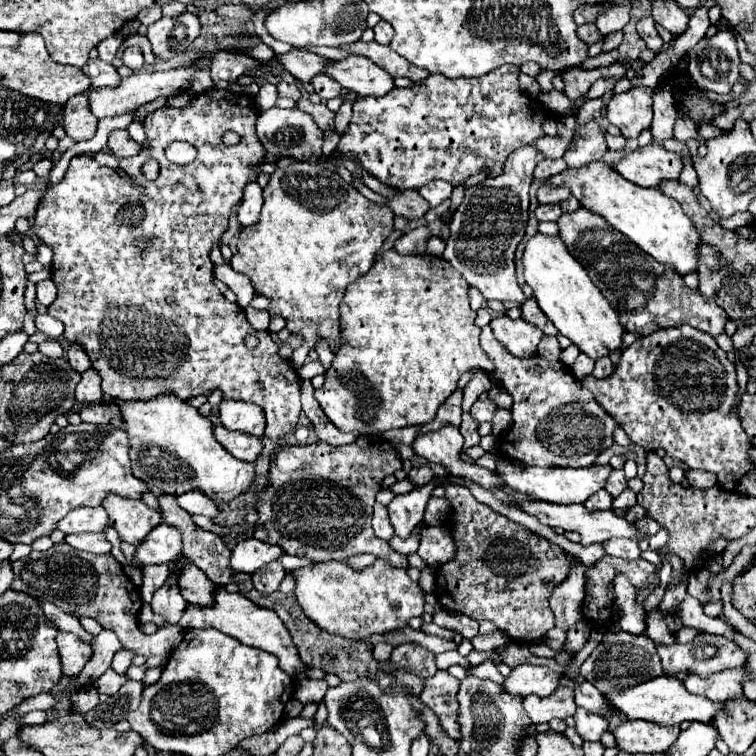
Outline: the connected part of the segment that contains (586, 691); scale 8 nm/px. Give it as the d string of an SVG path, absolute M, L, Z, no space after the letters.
M583 680L575 688L575 702L577 702L577 706L581 706L581 708L597 714L599 712L599 706L603 706L603 698L599 698L599 694L601 692L591 682Z

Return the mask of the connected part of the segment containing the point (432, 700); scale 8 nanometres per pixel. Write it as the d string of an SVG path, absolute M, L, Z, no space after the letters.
M439 670L433 678L427 680L427 686L421 694L421 702L435 712L443 732L449 738L459 738L459 724L455 718L459 704L455 696L457 696L457 678L443 670Z

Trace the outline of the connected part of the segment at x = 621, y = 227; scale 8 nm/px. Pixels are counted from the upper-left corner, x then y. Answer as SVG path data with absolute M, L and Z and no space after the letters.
M591 162L583 168L567 168L549 178L553 186L567 186L583 208L603 216L615 230L625 234L643 252L661 264L673 266L681 276L695 272L695 246L699 236L691 230L691 220L683 214L679 202L667 198L661 190L643 190L627 182L605 162Z

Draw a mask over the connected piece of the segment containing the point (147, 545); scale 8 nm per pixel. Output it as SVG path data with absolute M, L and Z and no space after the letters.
M159 524L155 526L147 538L143 538L139 542L139 546L135 546L135 560L141 566L147 564L169 564L171 560L175 560L183 550L179 532L167 524Z

